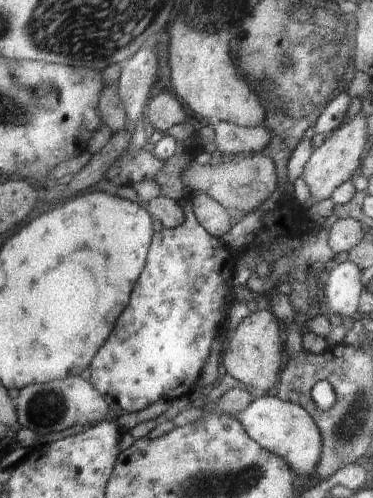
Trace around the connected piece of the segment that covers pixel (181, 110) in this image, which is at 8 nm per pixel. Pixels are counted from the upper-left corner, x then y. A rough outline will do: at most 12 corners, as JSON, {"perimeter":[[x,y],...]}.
{"perimeter":[[172,91],[149,99],[143,123],[166,133],[188,120]]}

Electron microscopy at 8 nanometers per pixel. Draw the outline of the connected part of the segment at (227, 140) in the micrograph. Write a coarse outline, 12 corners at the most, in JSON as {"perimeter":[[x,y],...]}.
{"perimeter":[[216,121],[218,150],[261,153],[271,140],[264,123],[242,127]]}

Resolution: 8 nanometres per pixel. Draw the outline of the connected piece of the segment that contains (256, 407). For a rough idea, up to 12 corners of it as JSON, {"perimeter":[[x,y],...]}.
{"perimeter":[[276,396],[236,415],[263,449],[295,474],[312,476],[322,456],[314,419]]}

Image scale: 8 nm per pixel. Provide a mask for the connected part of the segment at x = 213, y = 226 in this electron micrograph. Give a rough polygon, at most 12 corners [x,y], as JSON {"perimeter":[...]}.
{"perimeter":[[193,194],[198,222],[221,239],[232,226],[227,209],[208,194]]}

